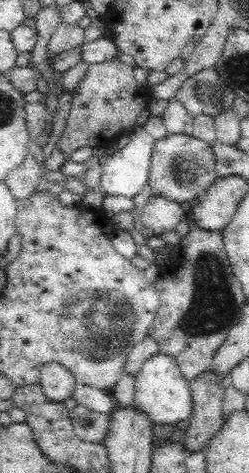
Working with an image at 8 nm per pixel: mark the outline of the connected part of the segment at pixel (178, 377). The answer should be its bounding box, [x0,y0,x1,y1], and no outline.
[133,352,194,424]

